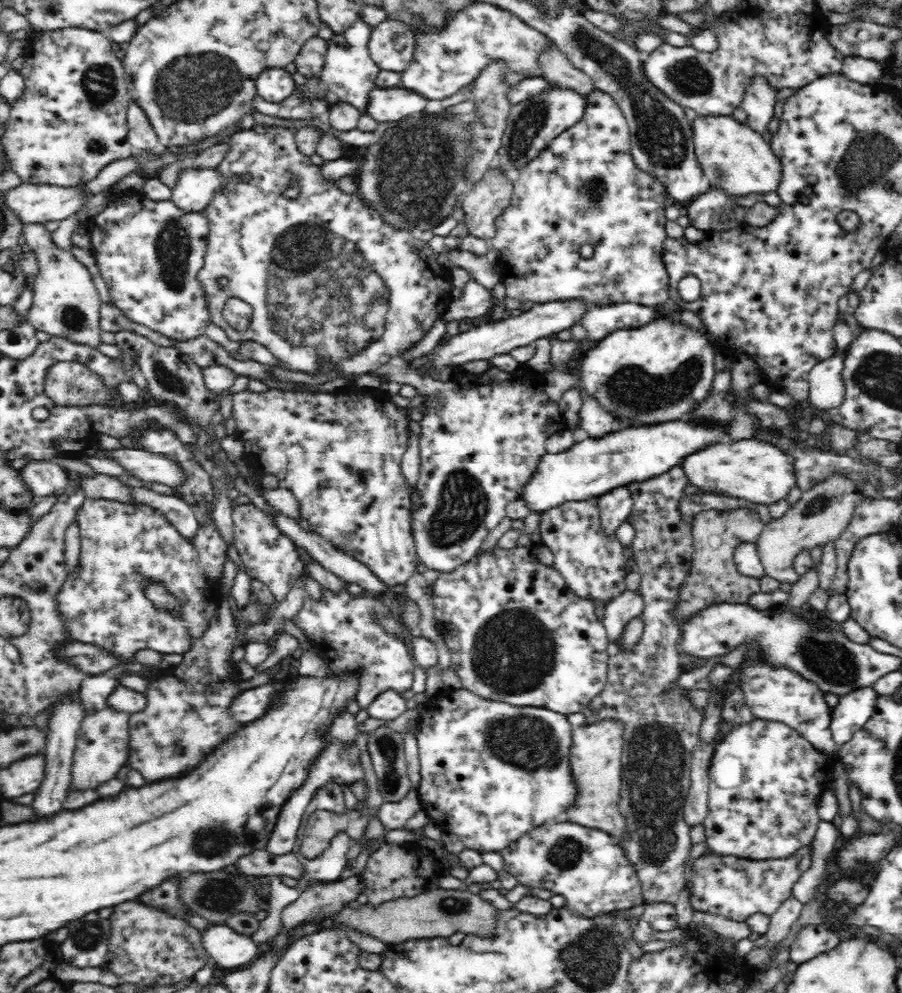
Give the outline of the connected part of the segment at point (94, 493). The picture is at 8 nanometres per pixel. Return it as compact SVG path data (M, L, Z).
M97 474L93 477L74 475L71 478L75 479L76 483L80 483L80 487L84 489L88 499L106 499L122 504L136 505L136 499L132 497L135 488L122 484L118 477Z

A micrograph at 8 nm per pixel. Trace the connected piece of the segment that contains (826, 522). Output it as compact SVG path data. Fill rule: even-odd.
M834 473L822 482L816 483L810 490L786 510L780 518L770 521L762 530L762 534L752 540L765 574L780 582L794 584L800 576L795 573L793 562L796 555L804 548L809 550L815 546L824 546L840 538L852 521L852 512L856 504L864 498L864 480L852 478L848 474Z

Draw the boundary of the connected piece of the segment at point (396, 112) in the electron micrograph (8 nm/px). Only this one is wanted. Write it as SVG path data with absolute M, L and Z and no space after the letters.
M400 86L388 89L376 87L370 91L365 114L374 118L379 124L398 122L406 118L406 115L419 113L428 101L418 93Z

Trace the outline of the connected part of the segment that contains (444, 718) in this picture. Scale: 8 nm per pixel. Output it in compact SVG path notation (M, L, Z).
M464 687L461 689L452 689L442 692L442 694L433 697L433 701L426 702L419 706L419 717L417 723L417 747L420 763L420 782L417 788L422 811L430 816L431 821L442 824L446 828L446 833L457 835L466 849L474 849L478 852L500 852L512 842L524 837L524 834L530 833L538 826L544 825L548 820L558 818L560 814L567 812L576 802L575 778L572 777L570 769L570 748L572 746L572 726L568 717L556 711L548 710L544 707L535 706L512 706L505 702L496 702L490 699L482 698Z

